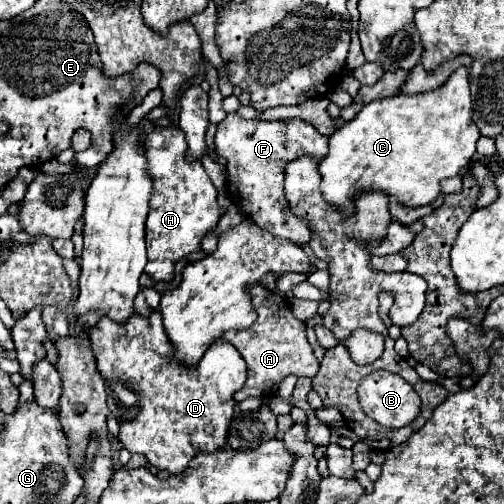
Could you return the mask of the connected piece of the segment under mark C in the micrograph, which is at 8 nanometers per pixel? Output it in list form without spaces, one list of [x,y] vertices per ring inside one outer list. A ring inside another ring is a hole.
[[[460,66],[448,78],[448,82],[434,92],[418,96],[390,96],[386,100],[370,102],[352,122],[346,122],[330,136],[330,152],[318,166],[322,176],[322,198],[340,210],[344,218],[354,214],[356,196],[372,190],[384,192],[406,208],[430,204],[440,194],[440,182],[464,170],[476,152],[476,140],[480,138],[480,132],[470,120],[470,112],[472,98],[468,88],[468,72],[464,66]]]

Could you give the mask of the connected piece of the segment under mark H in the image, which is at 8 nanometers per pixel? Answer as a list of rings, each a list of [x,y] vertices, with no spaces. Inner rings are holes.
[[[156,127],[146,134],[146,160],[148,176],[154,184],[150,196],[150,210],[146,218],[146,246],[148,264],[144,272],[154,282],[170,282],[175,276],[175,264],[186,254],[202,250],[200,242],[204,234],[214,228],[220,220],[216,204],[216,188],[208,178],[204,166],[196,162],[186,162],[186,138],[179,128]]]

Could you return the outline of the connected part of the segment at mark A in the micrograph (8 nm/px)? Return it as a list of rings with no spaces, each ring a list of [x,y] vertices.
[[[250,284],[248,294],[252,298],[252,306],[258,314],[256,322],[252,324],[250,330],[228,331],[222,336],[226,342],[230,342],[240,356],[246,360],[248,364],[248,380],[242,388],[244,398],[248,396],[274,396],[278,392],[280,382],[294,374],[294,376],[306,376],[306,378],[314,378],[318,374],[320,362],[314,356],[312,346],[306,340],[306,324],[302,320],[298,320],[288,302],[284,298],[280,298],[276,292],[272,294],[270,290],[266,290],[260,284]]]

